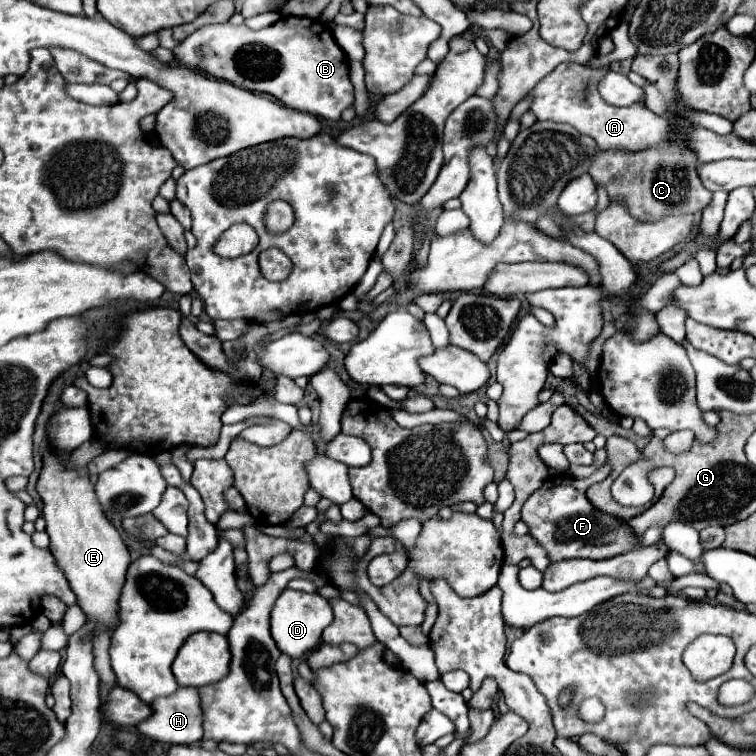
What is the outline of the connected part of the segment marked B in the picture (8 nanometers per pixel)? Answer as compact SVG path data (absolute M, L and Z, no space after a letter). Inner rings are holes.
M285 17L285 19L279 19L275 25L259 29L259 31L253 31L245 25L237 27L231 23L205 25L197 29L193 35L189 35L185 41L181 41L179 49L173 49L173 53L179 63L191 69L205 71L215 79L229 81L237 87L243 87L255 93L273 95L285 107L319 115L321 119L327 119L327 121L339 121L341 113L353 105L353 85L349 81L347 57L335 43L331 29L317 19Z

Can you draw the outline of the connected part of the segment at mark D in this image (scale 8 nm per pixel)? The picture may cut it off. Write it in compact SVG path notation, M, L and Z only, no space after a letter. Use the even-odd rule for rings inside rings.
M285 589L277 597L275 607L271 611L271 637L281 653L287 653L289 657L301 657L317 645L323 629L331 621L333 621L333 611L325 597L321 597L319 593L301 593Z

